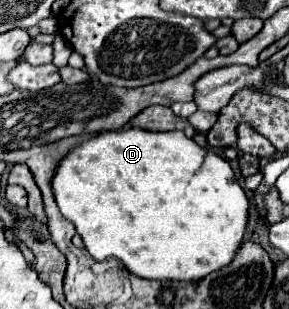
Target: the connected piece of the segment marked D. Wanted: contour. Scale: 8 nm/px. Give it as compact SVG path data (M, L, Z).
M119 129L119 131L101 131L95 139L89 139L85 143L81 143L79 147L75 147L57 167L55 177L51 181L53 185L53 193L55 193L55 201L59 205L59 211L63 213L63 217L67 217L69 221L73 221L77 233L81 235L85 249L93 255L93 259L103 261L107 257L117 257L125 263L125 267L143 279L171 279L171 281L195 281L195 279L203 279L203 275L209 275L211 271L223 269L231 263L231 259L237 255L241 241L245 237L247 231L247 223L249 223L249 199L243 191L243 187L237 183L235 173L229 165L229 161L225 157L215 155L213 151L201 149L193 139L185 137L183 131L169 131L169 133L151 133L151 131L143 131L143 129Z

